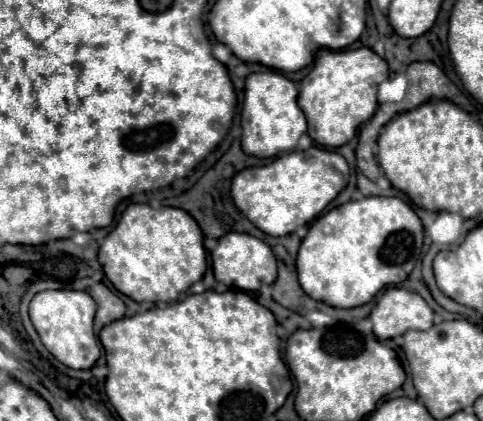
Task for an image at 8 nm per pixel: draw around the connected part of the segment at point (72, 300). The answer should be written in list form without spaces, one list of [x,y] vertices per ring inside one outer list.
[[[58,289],[40,291],[30,301],[30,319],[36,327],[44,347],[70,369],[92,369],[100,357],[100,347],[92,329],[96,303],[86,291]]]

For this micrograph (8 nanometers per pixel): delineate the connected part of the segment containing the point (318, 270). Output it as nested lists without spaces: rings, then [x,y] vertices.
[[[364,197],[324,213],[302,239],[296,259],[300,287],[332,307],[360,307],[386,285],[402,283],[422,253],[424,227],[418,215],[398,197]]]

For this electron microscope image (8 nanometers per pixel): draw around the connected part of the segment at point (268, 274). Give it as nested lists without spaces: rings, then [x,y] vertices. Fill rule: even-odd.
[[[236,231],[226,233],[224,237],[218,239],[218,247],[210,255],[212,255],[214,277],[226,287],[256,291],[260,289],[260,285],[272,285],[276,279],[276,257],[272,249],[264,241],[248,233],[236,233]]]

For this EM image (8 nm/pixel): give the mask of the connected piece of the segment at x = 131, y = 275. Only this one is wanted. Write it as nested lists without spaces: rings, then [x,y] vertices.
[[[130,203],[124,209],[120,221],[100,245],[98,261],[110,283],[138,303],[176,301],[206,271],[206,251],[198,223],[184,209],[154,209],[146,203]]]

